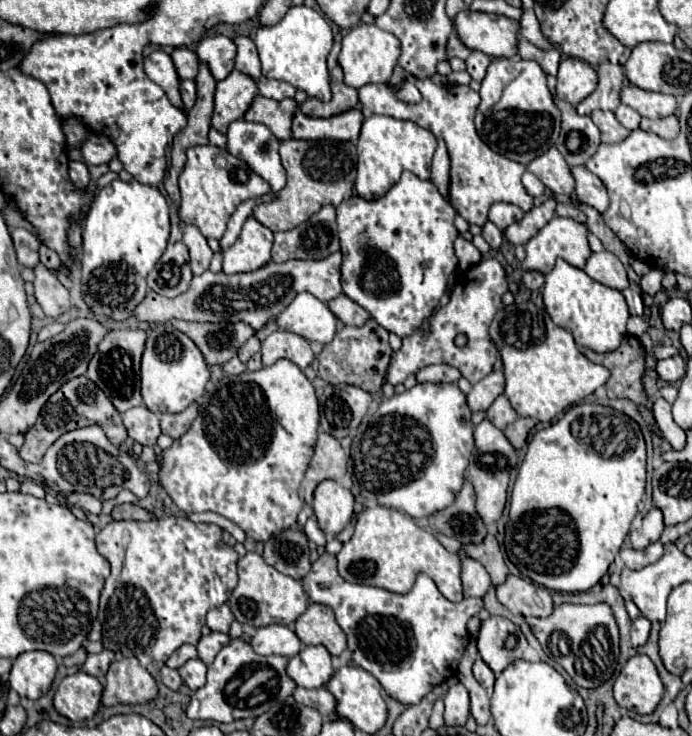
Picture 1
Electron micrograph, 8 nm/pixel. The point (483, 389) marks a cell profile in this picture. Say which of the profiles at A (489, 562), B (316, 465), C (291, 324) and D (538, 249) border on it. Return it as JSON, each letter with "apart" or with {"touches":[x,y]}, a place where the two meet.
{"A":"apart","B":"apart","C":"apart","D":"apart"}

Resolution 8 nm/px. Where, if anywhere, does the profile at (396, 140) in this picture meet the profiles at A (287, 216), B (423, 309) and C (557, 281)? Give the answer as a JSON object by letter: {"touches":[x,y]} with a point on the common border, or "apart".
{"A":{"touches":[355,167]},"B":{"touches":[392,185]},"C":"apart"}

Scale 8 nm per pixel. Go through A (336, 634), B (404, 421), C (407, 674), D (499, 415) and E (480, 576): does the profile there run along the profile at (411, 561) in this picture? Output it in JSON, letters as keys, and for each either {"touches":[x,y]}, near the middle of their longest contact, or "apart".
{"A":"apart","B":{"touches":[397,510]},"C":{"touches":[397,592]},"D":"apart","E":{"touches":[460,577]}}

